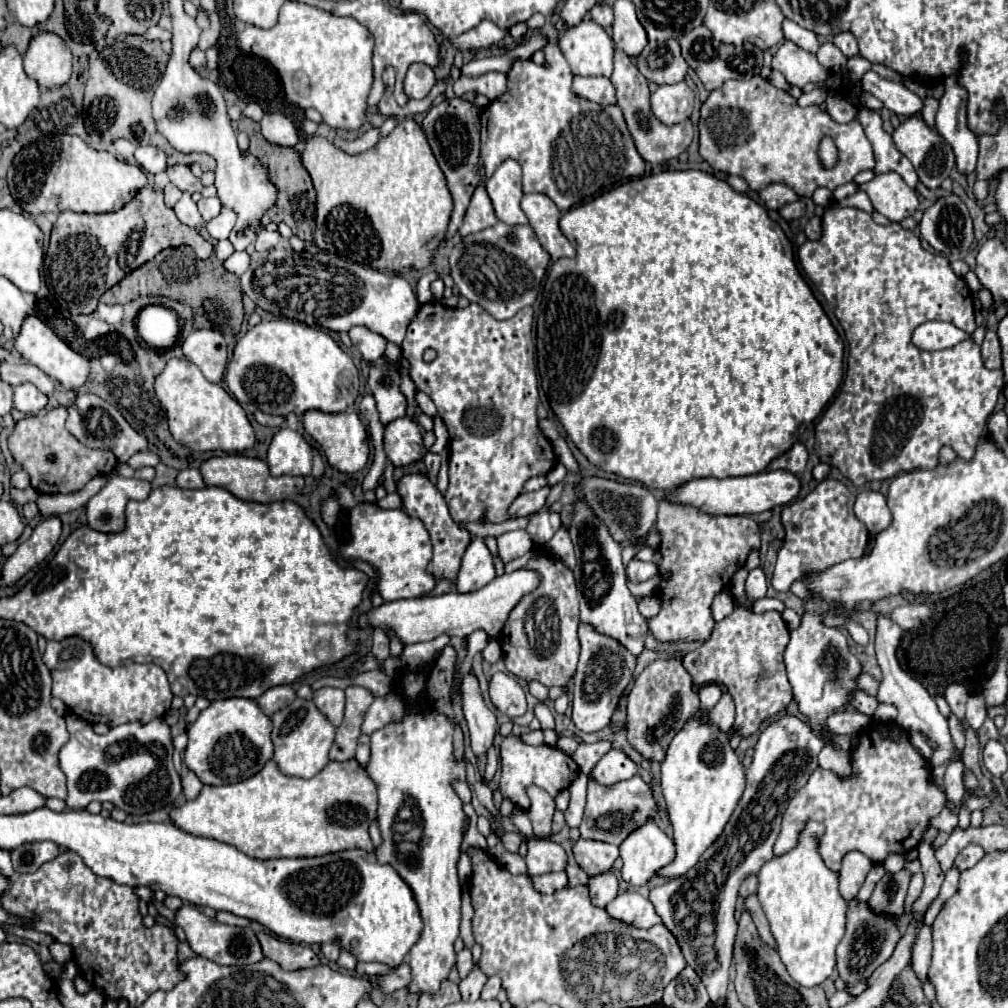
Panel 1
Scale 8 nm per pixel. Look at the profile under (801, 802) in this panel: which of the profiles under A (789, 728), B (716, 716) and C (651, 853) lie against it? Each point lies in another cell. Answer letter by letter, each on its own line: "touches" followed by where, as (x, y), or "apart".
A: touches (786, 808)
B: apart
C: apart

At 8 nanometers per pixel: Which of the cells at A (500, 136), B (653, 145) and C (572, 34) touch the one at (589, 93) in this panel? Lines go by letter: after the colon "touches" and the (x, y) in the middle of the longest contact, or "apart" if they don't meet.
A: touches (587, 98)
B: touches (614, 89)
C: touches (591, 75)

